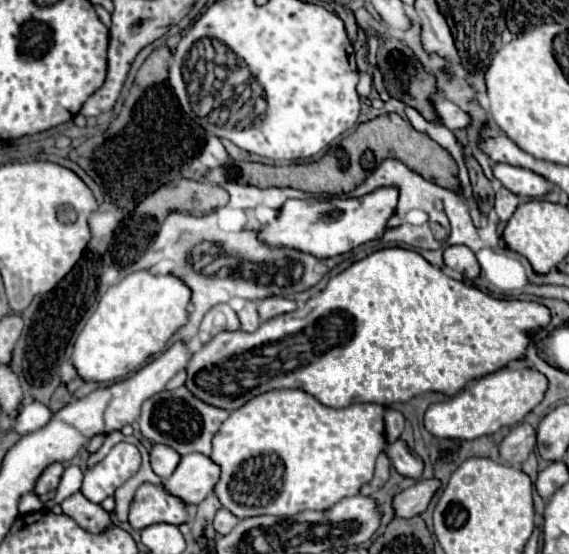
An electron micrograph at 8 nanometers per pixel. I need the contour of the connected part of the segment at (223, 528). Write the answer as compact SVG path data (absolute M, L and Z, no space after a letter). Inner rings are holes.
M219 509L215 515L215 521L213 521L213 527L219 535L227 535L237 525L237 521L239 519L233 513L229 513L227 509Z

